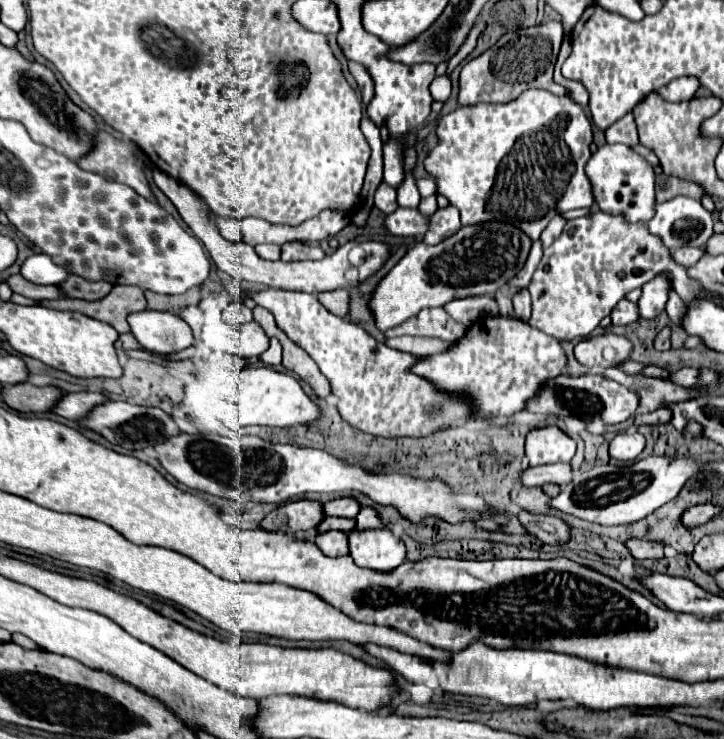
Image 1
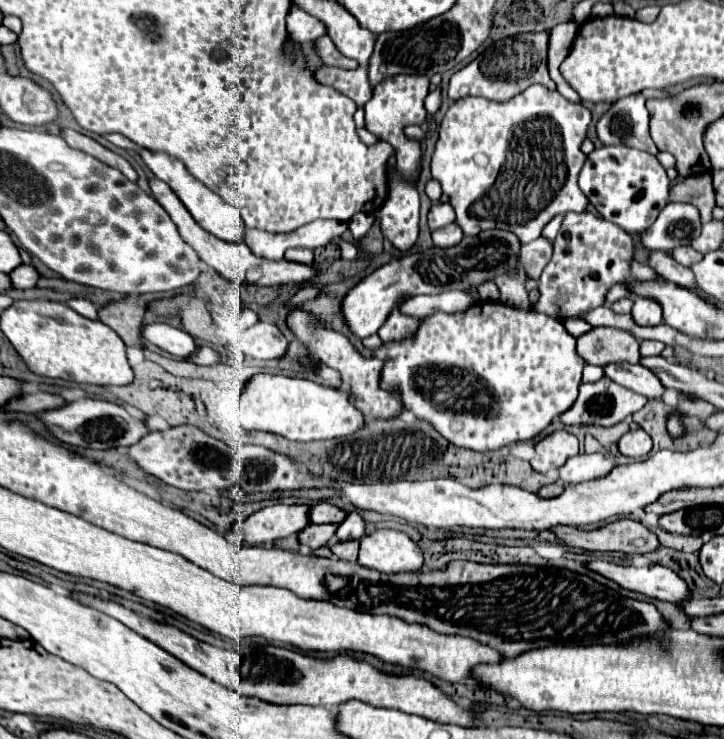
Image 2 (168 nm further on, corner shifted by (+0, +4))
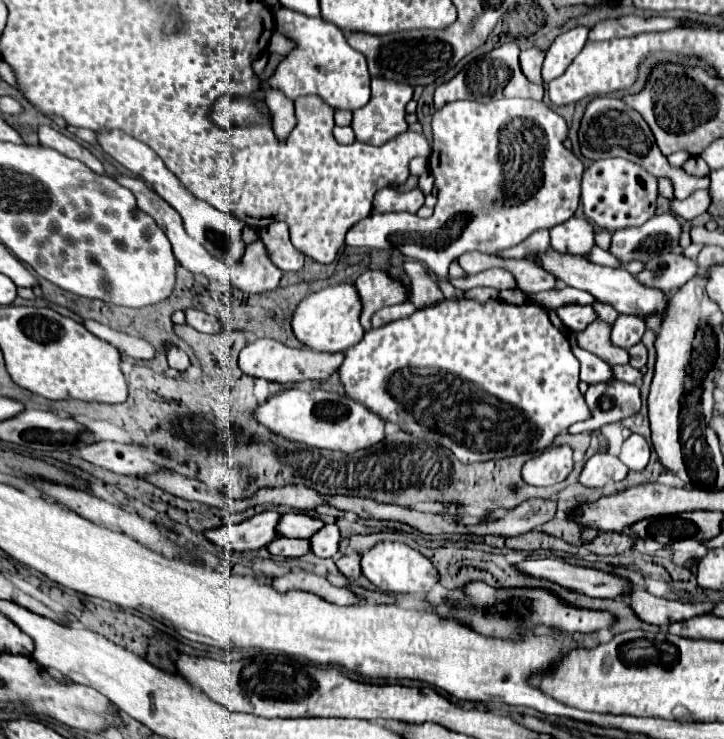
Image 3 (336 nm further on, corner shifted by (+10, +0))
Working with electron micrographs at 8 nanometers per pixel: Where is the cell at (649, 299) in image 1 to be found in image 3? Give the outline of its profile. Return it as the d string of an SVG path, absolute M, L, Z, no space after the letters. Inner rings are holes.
M619 316L613 324L613 332L611 332L611 342L619 348L629 350L631 346L635 346L637 342L641 342L641 336L645 332L645 322L637 316Z

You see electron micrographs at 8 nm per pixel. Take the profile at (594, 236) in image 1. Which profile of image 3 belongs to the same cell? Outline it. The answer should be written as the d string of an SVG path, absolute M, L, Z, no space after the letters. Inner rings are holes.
M569 218L563 224L553 226L551 248L563 254L579 254L585 256L595 246L595 230L585 218Z

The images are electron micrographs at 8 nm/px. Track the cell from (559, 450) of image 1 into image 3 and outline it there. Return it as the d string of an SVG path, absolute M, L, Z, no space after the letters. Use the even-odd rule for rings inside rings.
M551 446L523 466L523 480L531 486L553 486L563 482L573 470L573 450L569 446Z

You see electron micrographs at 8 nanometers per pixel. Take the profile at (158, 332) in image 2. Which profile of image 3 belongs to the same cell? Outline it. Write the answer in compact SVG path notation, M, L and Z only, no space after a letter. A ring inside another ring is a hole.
M173 346L167 348L167 360L169 360L169 366L179 370L179 372L185 372L191 366L187 354L183 350L179 350L179 348L173 348Z

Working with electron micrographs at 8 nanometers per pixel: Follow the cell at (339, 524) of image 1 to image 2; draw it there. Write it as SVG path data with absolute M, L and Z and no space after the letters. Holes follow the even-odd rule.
M309 524L305 530L299 532L299 542L309 546L311 550L317 550L335 536L337 524Z

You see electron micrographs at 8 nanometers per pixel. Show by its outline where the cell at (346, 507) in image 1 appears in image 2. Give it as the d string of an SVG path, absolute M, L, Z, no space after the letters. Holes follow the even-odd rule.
M317 502L315 506L311 506L309 510L309 522L311 524L329 524L329 522L343 522L347 516L345 510L333 506L333 504L327 504L327 502Z

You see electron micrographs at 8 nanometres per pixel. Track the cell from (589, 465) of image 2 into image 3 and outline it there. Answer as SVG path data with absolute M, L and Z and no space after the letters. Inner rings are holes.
M599 452L591 456L579 476L579 482L587 488L603 488L609 482L621 482L629 474L629 468L621 464L621 460L609 452Z

